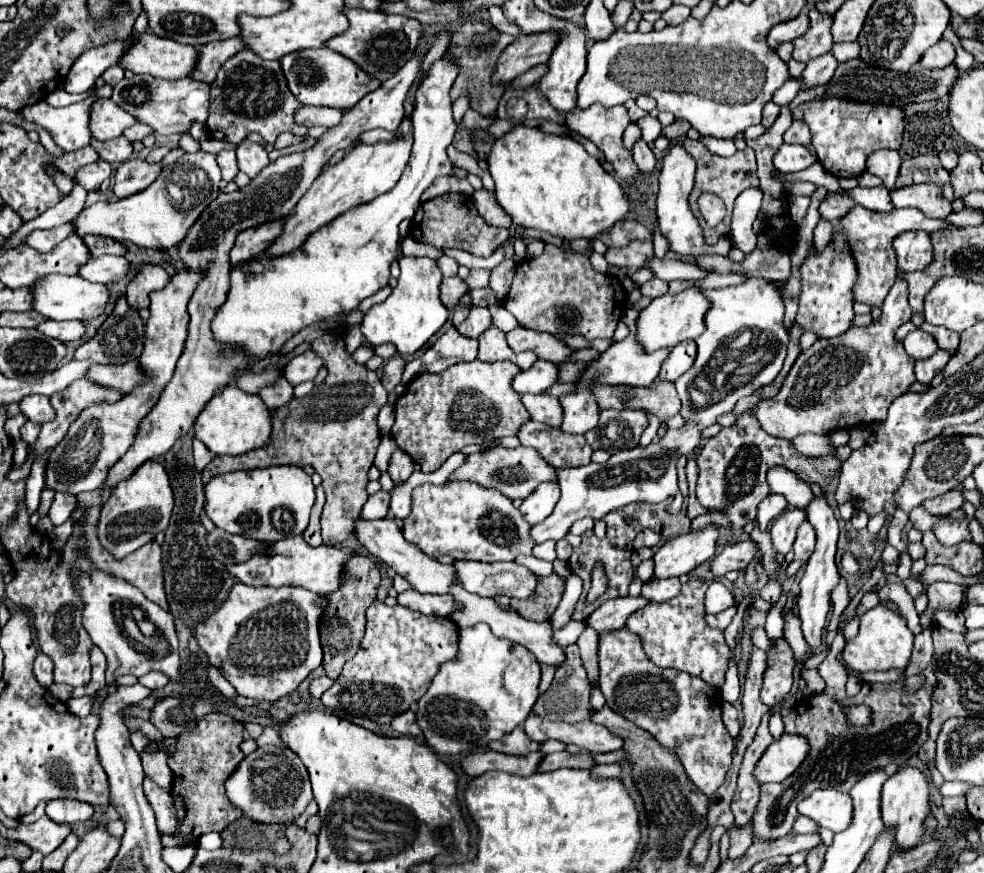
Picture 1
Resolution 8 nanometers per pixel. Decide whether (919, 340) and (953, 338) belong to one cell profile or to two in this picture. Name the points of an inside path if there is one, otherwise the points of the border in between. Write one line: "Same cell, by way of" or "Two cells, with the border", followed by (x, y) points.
Two cells, with the border (921, 328), (924, 331), (930, 333), (932, 337), (934, 337), (936, 343), (938, 343), (939, 348)

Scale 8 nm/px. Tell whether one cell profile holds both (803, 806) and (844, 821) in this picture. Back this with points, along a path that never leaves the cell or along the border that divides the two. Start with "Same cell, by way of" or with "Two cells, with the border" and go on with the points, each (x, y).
Same cell, by way of (824, 812)

